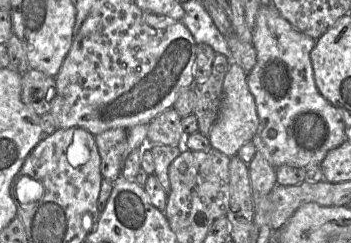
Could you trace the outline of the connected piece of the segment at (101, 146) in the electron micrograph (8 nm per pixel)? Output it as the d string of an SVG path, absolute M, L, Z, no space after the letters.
M112 128L95 136L103 179L115 182L121 176L125 163L122 155L127 148L127 130Z

